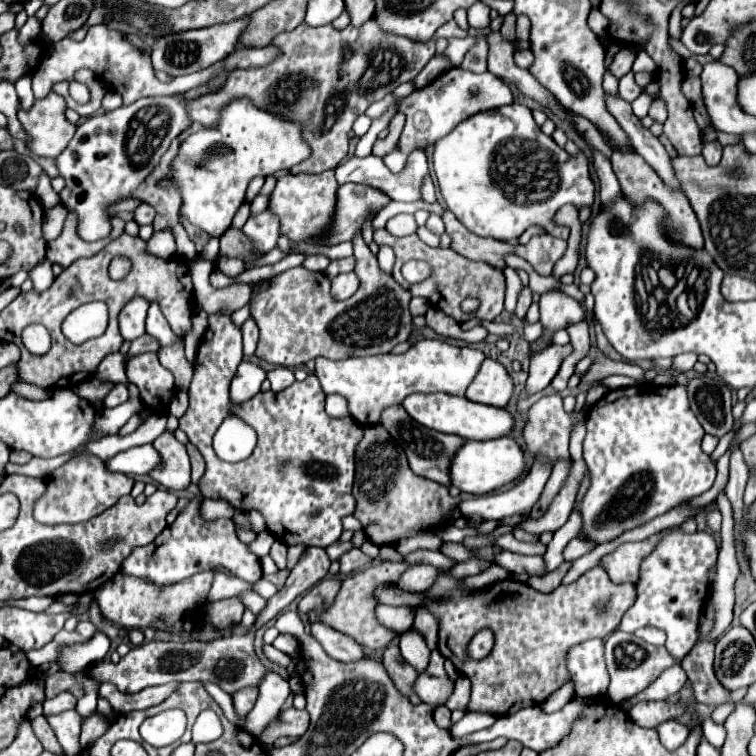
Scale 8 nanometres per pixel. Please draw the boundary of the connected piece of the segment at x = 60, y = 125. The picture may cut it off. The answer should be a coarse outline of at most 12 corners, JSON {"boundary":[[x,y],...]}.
{"boundary":[[57,92],[19,110],[35,156],[59,156],[75,134]]}

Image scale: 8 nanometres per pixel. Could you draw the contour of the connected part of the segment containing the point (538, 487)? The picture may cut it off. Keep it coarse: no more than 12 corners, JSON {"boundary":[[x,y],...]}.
{"boundary":[[537,457],[505,492],[462,501],[487,520],[531,512],[551,474]]}

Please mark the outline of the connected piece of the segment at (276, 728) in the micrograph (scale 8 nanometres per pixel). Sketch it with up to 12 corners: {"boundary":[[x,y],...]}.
{"boundary":[[291,707],[259,736],[271,748],[279,736],[303,736],[309,726],[306,709]]}

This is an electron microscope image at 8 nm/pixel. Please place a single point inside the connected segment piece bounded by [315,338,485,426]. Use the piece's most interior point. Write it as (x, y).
(371, 384)

